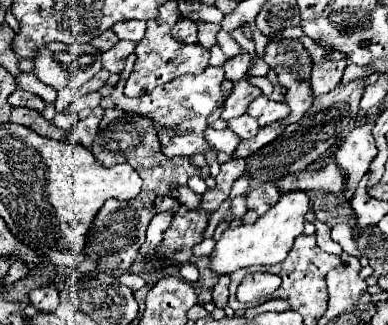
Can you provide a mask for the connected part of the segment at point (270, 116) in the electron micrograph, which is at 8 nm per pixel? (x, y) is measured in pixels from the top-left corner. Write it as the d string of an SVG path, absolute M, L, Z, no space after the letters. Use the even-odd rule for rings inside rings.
M259 96L251 102L251 106L247 108L247 114L257 118L259 126L267 126L271 122L277 122L277 120L283 120L289 116L289 110L287 110L287 104L285 102L273 102L265 96Z

